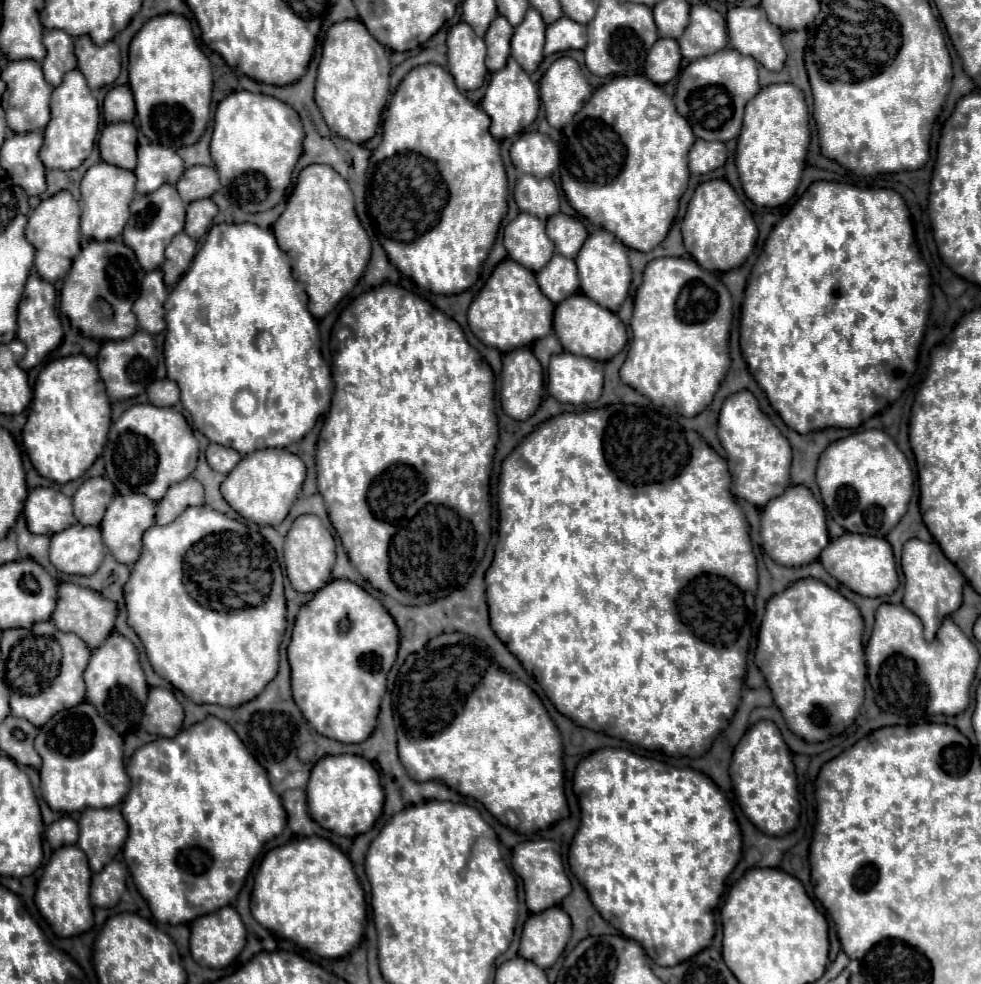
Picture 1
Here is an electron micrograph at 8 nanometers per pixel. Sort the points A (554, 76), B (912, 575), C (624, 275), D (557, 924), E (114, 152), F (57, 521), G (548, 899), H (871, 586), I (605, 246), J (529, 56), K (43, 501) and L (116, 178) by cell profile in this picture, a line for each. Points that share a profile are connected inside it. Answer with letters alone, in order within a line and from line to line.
A
B
C I
D
E
F K
G
H
J
L

